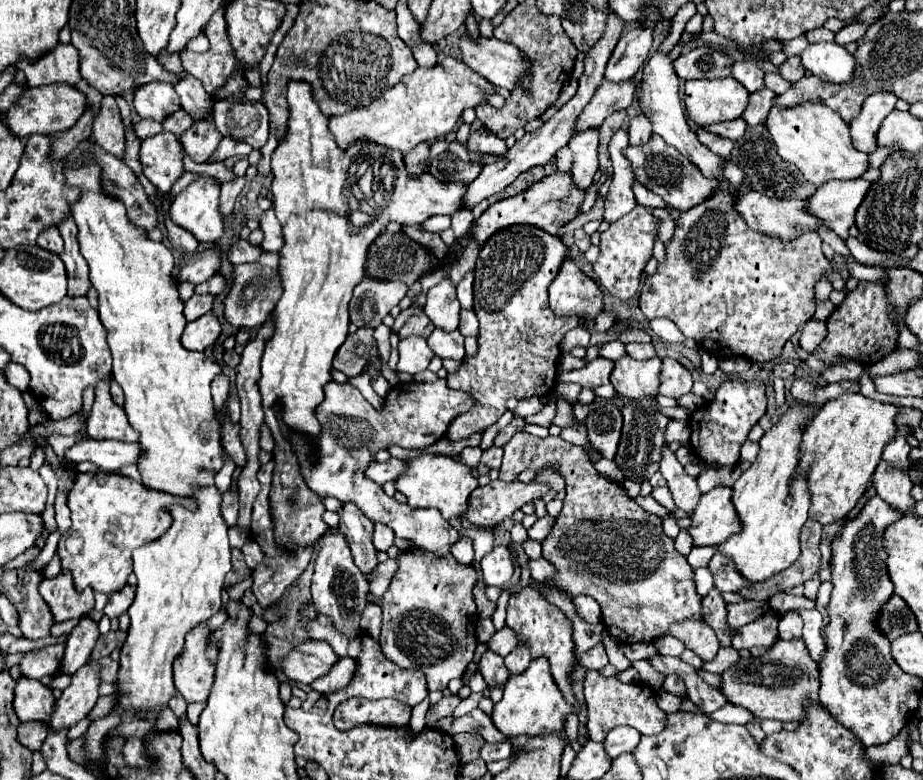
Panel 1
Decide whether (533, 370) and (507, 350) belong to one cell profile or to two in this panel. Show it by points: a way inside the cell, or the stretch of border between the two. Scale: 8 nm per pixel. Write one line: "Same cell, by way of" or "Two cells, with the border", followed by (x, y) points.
Same cell, by way of (518, 357)

